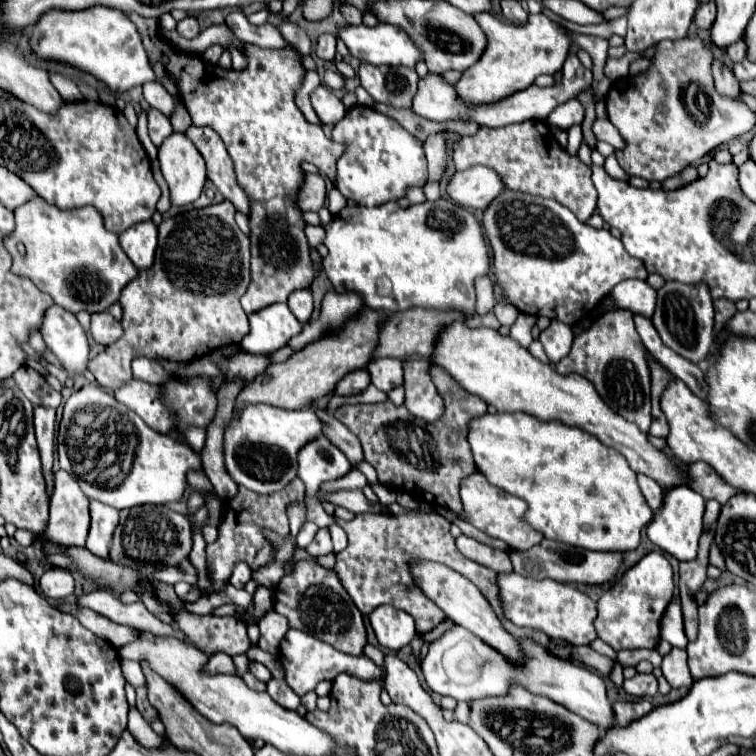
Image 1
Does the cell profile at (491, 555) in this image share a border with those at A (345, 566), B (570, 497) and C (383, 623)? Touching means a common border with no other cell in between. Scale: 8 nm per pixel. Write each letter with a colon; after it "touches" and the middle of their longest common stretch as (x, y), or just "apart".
A: touches (473, 560)
B: apart
C: apart

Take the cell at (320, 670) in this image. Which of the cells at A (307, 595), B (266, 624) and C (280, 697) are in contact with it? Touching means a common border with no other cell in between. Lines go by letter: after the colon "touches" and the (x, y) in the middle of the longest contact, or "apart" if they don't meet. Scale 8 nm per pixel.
A: touches (325, 642)
B: touches (281, 641)
C: touches (291, 689)

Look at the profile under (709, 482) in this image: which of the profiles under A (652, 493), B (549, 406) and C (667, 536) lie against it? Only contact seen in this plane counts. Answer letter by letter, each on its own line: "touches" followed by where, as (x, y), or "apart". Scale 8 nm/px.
A: apart
B: touches (689, 476)
C: touches (698, 492)

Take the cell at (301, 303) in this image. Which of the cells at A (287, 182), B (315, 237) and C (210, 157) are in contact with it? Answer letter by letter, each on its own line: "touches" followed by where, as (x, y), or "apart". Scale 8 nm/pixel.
A: touches (296, 290)
B: apart
C: apart

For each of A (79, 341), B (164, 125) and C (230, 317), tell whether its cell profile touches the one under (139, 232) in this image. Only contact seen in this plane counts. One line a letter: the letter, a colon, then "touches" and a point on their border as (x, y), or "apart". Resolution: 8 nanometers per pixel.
A: apart
B: apart
C: touches (155, 251)

